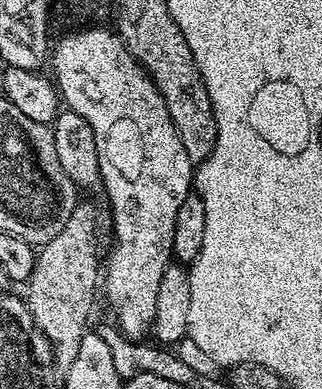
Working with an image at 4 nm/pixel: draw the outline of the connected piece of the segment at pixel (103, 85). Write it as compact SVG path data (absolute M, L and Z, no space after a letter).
M88 27L85 31L72 31L68 36L65 37L64 40L61 41L60 44L55 44L54 50L50 55L50 67L52 65L51 74L54 76L54 82L58 88L58 94L66 104L67 110L73 111L74 113L78 113L78 117L82 117L88 124L90 125L90 129L94 133L94 145L98 149L98 165L100 166L100 183L102 184L102 188L104 187L104 191L108 194L108 203L112 206L112 231L116 234L116 248L113 249L112 252L109 253L108 259L106 255L106 262L102 267L102 295L108 298L108 303L112 306L112 315L116 320L114 320L115 326L118 328L121 335L124 335L128 339L133 339L135 341L140 341L145 338L152 330L152 322L154 321L154 305L158 302L158 285L162 282L162 273L166 273L166 269L168 268L168 264L173 262L174 256L172 253L172 242L174 241L174 217L178 217L178 209L182 205L182 201L186 201L186 197L193 190L194 187L194 165L190 161L190 157L186 157L186 149L182 149L182 141L178 141L178 133L174 129L174 121L170 121L170 113L166 109L166 105L164 104L164 96L160 94L158 88L153 85L152 78L148 76L147 71L144 70L143 67L140 66L139 59L135 59L132 54L126 49L126 45L123 41L120 40L120 36L116 34L115 30L108 29L108 31L103 31L100 27Z

